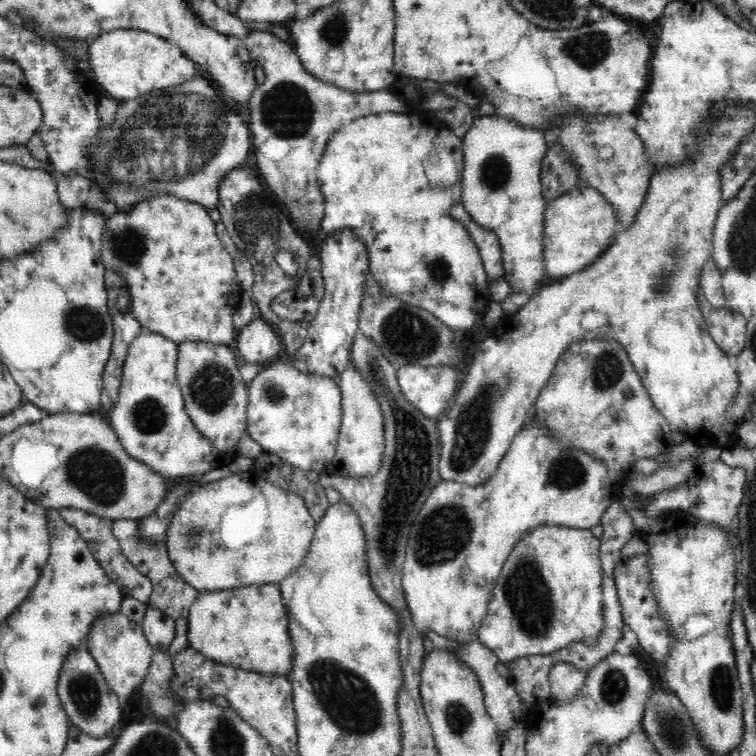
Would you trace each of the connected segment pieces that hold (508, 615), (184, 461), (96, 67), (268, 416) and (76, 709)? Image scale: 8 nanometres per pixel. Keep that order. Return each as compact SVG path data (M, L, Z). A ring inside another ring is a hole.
M545 525L526 532L524 538L514 546L514 550L512 550L510 556L508 556L503 564L500 576L498 576L495 587L492 590L490 602L488 602L488 612L486 612L486 616L484 616L484 620L482 620L480 628L478 628L477 639L486 645L499 658L499 661L503 663L510 662L515 658L551 653L566 648L566 646L572 644L573 641L586 640L587 642L592 642L591 645L594 646L594 640L596 640L596 638L600 636L600 632L602 632L602 606L604 606L604 597L602 594L603 574L599 548L600 539L592 535L590 529L580 530L579 528L570 529L556 525Z
M142 331L130 344L123 366L122 387L112 410L108 410L111 427L118 435L125 451L136 460L147 464L166 478L199 477L210 470L226 465L229 457L221 455L212 443L200 434L186 412L184 397L177 384L178 344L157 332Z
M114 29L97 34L89 42L88 61L105 94L120 102L134 100L150 90L184 84L200 74L200 65L176 44L138 29Z
M283 356L263 366L248 388L247 433L250 438L260 444L263 452L276 454L295 468L306 472L315 470L318 474L325 473L325 468L335 457L343 413L338 382L314 373L300 372L290 363L290 357Z
M86 643L73 648L66 656L66 660L63 660L57 689L70 722L89 736L100 738L110 734L123 714L117 694L106 682Z

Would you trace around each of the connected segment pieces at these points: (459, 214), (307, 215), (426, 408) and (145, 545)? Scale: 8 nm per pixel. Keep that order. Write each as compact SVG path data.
M458 204L451 208L451 216L454 220L461 222L466 230L472 234L476 247L479 249L479 254L484 262L488 281L493 282L500 278L504 279L504 264L502 261L501 245L498 236L494 231L488 228L478 226L478 223L468 214L465 206Z
M268 31L250 32L247 44L250 56L265 70L265 80L252 91L249 100L249 126L251 128L251 144L255 150L256 164L259 168L259 177L264 185L281 200L286 213L292 220L294 227L301 234L319 232L324 218L324 195L318 183L318 164L326 150L326 144L332 140L334 132L346 126L360 116L366 114L390 111L408 113L408 104L400 100L388 89L366 92L348 92L337 86L326 84L309 74L302 66L299 56L291 44L282 42Z
M408 363L397 367L397 376L399 386L408 401L428 418L438 418L446 411L455 399L455 394L460 386L454 366L434 365L427 367Z
M118 519L114 521L113 533L118 539L124 554L130 559L130 562L148 579L152 581L153 590L150 596L148 605L150 607L158 608L170 618L174 619L176 634L172 644L169 646L169 653L172 658L187 649L188 646L188 618L189 610L194 600L196 600L201 594L200 591L192 588L179 574L176 567L170 560L167 553L167 543L162 542L145 542L139 538L137 534L138 524L136 520L131 519Z

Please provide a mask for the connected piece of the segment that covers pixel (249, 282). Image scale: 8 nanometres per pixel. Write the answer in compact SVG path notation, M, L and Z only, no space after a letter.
M221 222L215 224L216 234L224 248L230 254L230 257L234 260L235 270L236 270L236 280L235 282L240 286L240 291L242 294L250 294L253 290L253 284L255 280L255 273L252 264L248 261L248 258L238 251L236 244L231 238L231 235L226 230Z

